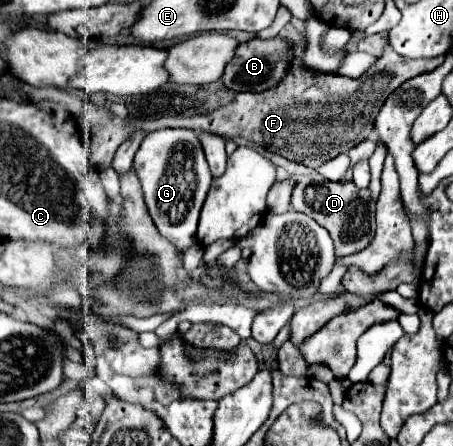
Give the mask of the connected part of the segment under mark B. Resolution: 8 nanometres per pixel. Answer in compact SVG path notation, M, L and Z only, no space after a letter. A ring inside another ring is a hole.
M250 39L242 45L236 47L234 57L228 61L224 75L222 75L222 85L234 93L240 91L266 91L272 85L276 85L290 67L290 57L292 57L292 49L290 43L284 39Z

